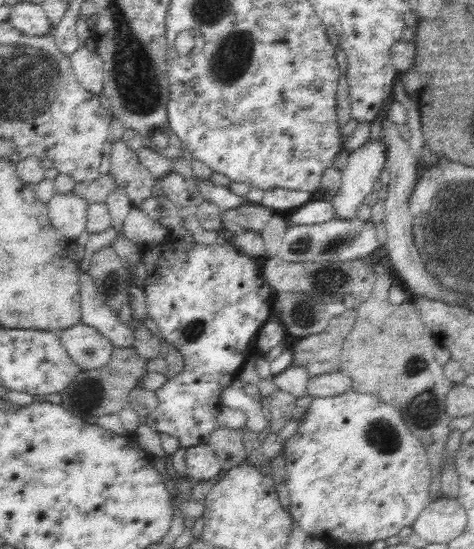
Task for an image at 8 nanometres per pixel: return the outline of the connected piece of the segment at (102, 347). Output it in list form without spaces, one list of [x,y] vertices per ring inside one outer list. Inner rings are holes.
[[[81,322],[60,331],[59,336],[69,357],[83,370],[103,367],[115,348],[96,328]]]

